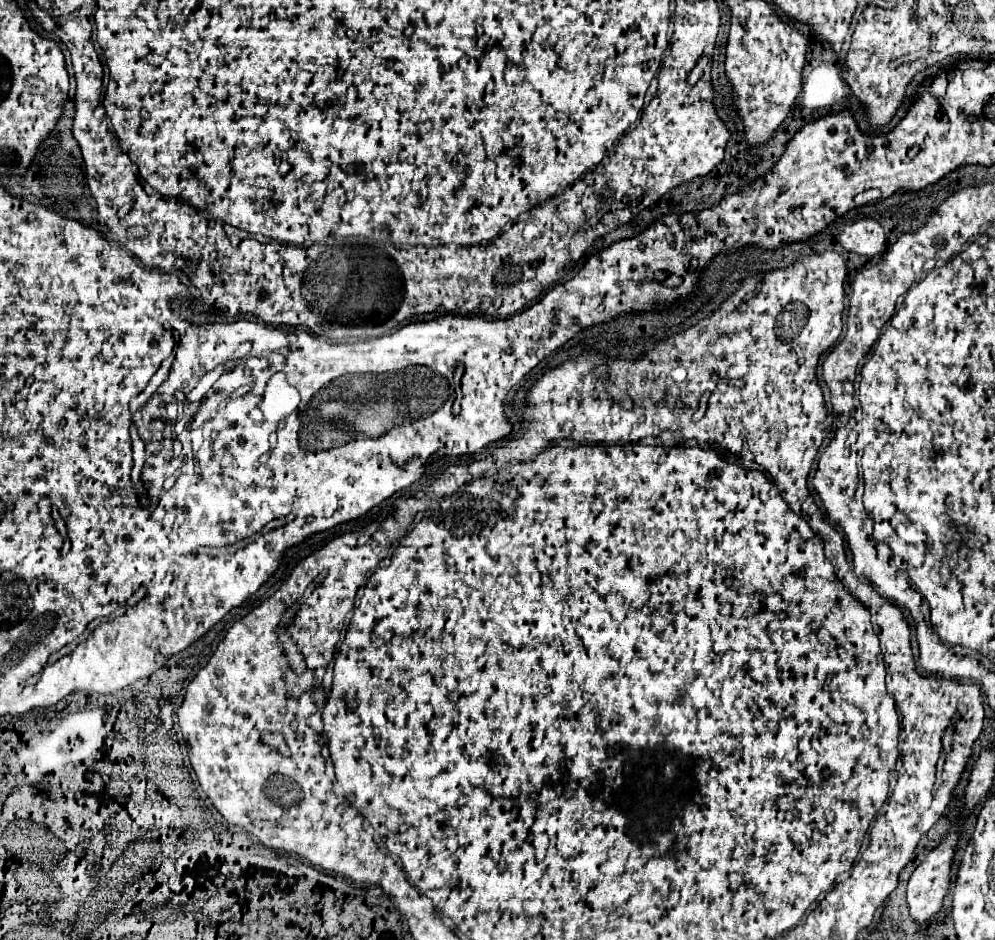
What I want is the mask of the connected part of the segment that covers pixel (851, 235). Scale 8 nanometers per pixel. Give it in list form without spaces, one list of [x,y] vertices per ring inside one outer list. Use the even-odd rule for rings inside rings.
[[[861,219],[845,227],[839,239],[841,247],[849,253],[875,257],[879,255],[879,249],[883,249],[883,229],[873,219]]]

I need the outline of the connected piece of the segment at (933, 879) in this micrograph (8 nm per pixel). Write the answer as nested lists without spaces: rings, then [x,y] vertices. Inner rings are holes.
[[[957,827],[933,849],[923,863],[913,871],[907,885],[907,903],[911,915],[923,923],[943,907],[943,899],[949,889],[949,871],[953,859],[953,847],[957,845]]]

